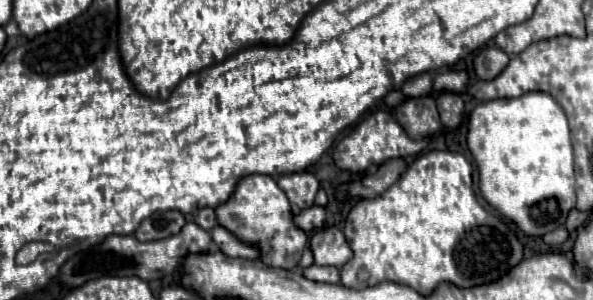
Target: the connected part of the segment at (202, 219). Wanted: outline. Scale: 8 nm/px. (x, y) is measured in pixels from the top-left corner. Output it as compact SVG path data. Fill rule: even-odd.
M201 208L195 216L195 222L203 228L203 230L211 230L217 222L215 222L215 212L213 208Z

